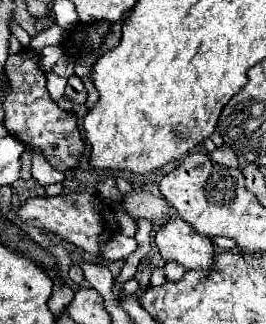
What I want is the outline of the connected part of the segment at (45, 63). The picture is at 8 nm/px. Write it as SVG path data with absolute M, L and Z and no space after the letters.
M44 47L40 51L40 55L42 55L42 67L46 67L46 71L52 71L54 63L62 57L62 53L64 51L60 47Z

